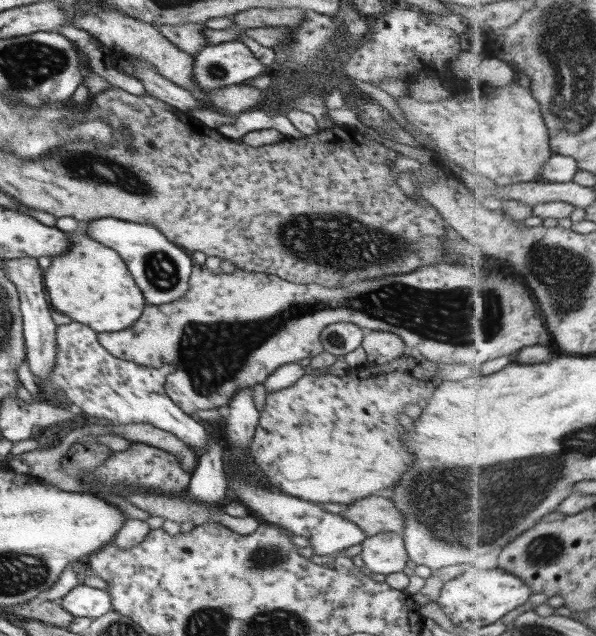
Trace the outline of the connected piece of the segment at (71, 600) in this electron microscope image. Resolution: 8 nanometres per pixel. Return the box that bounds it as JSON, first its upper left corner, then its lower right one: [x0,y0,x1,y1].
[61,585,113,619]

